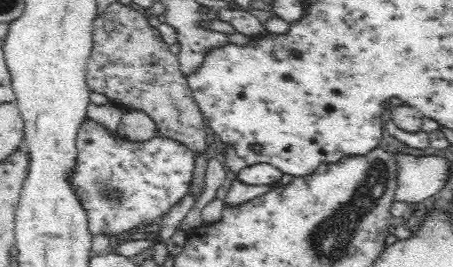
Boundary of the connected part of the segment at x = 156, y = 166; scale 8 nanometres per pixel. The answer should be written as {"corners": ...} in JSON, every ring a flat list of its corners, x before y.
{"corners":[[86,114,75,130,74,150,75,160,67,174,67,184,77,198,83,210,84,224,91,236,114,236,120,232,131,231,140,224,161,220,172,206,177,204,189,192,193,179,194,152,186,148,181,140,174,140,167,136,152,136,148,140,130,140,118,136,107,126,96,121,90,114]]}

